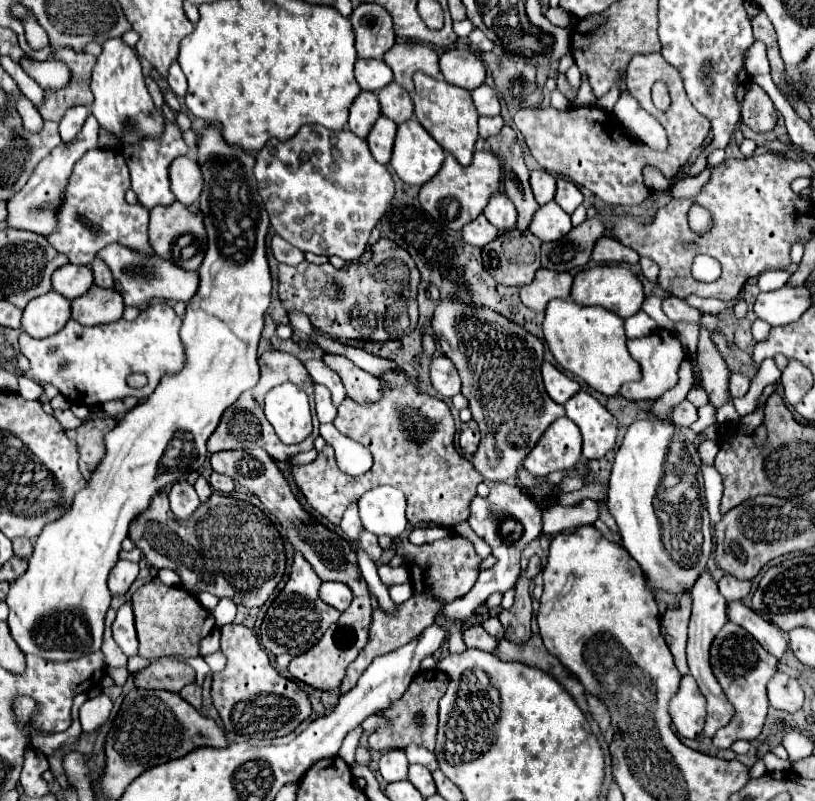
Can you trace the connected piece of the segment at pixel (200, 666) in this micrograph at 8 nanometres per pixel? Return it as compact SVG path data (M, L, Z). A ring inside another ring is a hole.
M172 655L172 657L184 663L188 663L196 671L195 681L197 684L199 684L199 686L203 683L206 675L210 672L210 668L207 665L207 663L204 661L203 658L199 656L195 658L188 658L188 659L179 655Z

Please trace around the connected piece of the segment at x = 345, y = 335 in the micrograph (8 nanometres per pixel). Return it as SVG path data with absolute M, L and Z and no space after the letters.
M381 237L371 247L373 257L367 263L355 263L345 273L335 269L331 263L313 265L313 263L299 263L295 267L279 265L279 299L285 309L299 309L309 319L311 325L321 331L323 335L331 335L333 339L363 339L363 341L389 341L401 339L409 335L417 327L417 287L419 287L419 271L411 259L411 255L393 243L391 239Z

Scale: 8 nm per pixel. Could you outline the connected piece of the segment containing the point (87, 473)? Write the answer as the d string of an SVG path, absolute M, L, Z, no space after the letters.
M97 417L97 419L83 421L83 425L73 429L73 431L67 431L67 435L77 441L77 447L79 447L79 471L81 471L81 475L85 479L91 477L91 471L95 471L97 463L103 459L103 455L105 455L103 437L113 427L115 427L115 419Z

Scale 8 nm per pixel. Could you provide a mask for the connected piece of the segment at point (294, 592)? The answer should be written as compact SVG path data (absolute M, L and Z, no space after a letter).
M295 553L289 581L285 583L279 597L271 603L267 615L261 623L261 629L259 629L261 645L267 651L271 651L273 655L279 655L279 653L289 653L293 657L301 655L303 651L309 651L309 647L313 647L313 643L317 643L317 639L321 639L321 635L327 631L327 627L339 619L341 613L337 609L329 607L327 603L321 603L319 595L317 595L319 585L321 585L321 579L317 579L317 575L313 575L313 569L309 567L309 563L305 563L301 553Z

